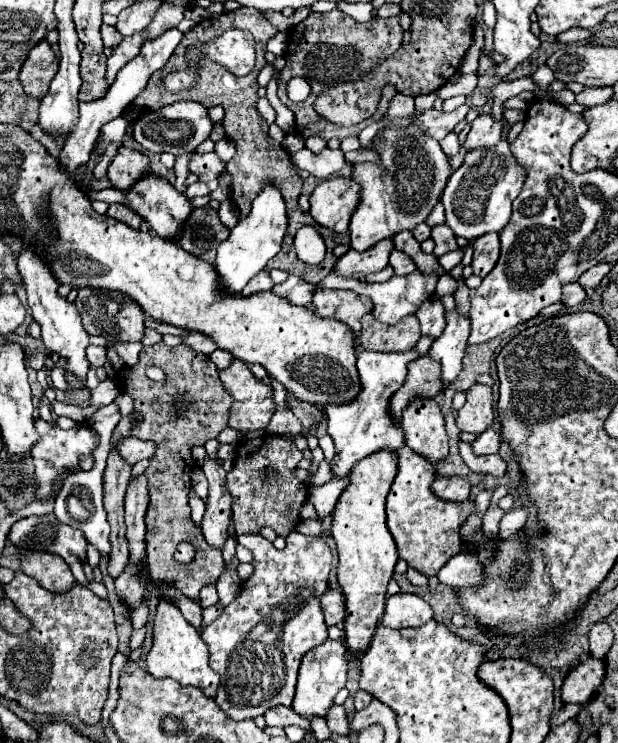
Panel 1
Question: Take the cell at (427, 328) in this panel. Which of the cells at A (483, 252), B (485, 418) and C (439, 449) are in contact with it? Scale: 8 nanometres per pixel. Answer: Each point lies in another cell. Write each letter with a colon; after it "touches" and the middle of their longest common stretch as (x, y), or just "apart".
A: apart
B: apart
C: apart

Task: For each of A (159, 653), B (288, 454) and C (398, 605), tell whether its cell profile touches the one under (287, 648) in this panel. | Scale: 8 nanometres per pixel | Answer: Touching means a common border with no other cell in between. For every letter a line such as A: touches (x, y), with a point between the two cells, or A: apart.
A: touches (209, 664)
B: touches (249, 533)
C: apart

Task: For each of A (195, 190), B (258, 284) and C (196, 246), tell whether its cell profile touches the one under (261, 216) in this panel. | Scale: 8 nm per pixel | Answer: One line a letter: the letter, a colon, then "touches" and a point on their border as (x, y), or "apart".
A: apart
B: touches (251, 278)
C: touches (219, 243)

